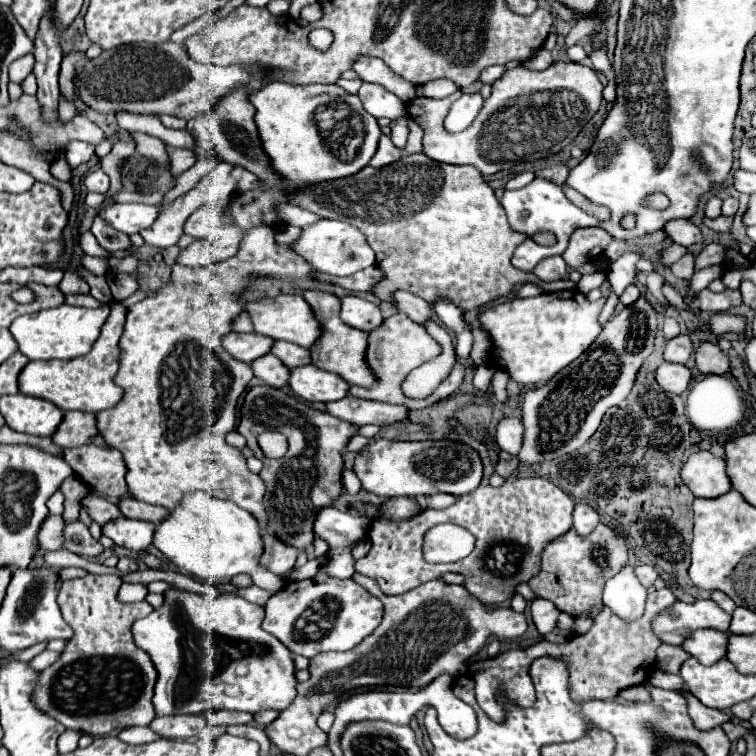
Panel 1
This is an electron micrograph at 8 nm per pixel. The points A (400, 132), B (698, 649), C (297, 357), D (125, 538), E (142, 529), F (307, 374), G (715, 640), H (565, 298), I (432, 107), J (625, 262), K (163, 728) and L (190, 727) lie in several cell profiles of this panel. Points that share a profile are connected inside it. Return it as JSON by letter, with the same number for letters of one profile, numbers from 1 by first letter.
{"A":1,"B":2,"C":3,"D":4,"E":4,"F":5,"G":2,"H":6,"I":7,"J":8,"K":9,"L":9}

